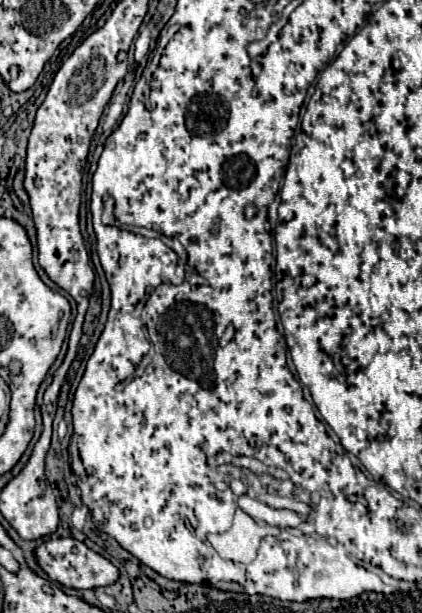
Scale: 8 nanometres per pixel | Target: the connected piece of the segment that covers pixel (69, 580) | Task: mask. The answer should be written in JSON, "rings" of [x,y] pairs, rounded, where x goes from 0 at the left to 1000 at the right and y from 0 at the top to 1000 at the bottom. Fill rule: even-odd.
{"rings":[[[114,879],[85,896],[85,909],[95,925],[114,936],[123,949],[135,949],[156,959],[173,961],[227,961],[265,954],[284,945],[280,925],[270,925],[256,912],[209,896],[194,883],[180,879]]]}

